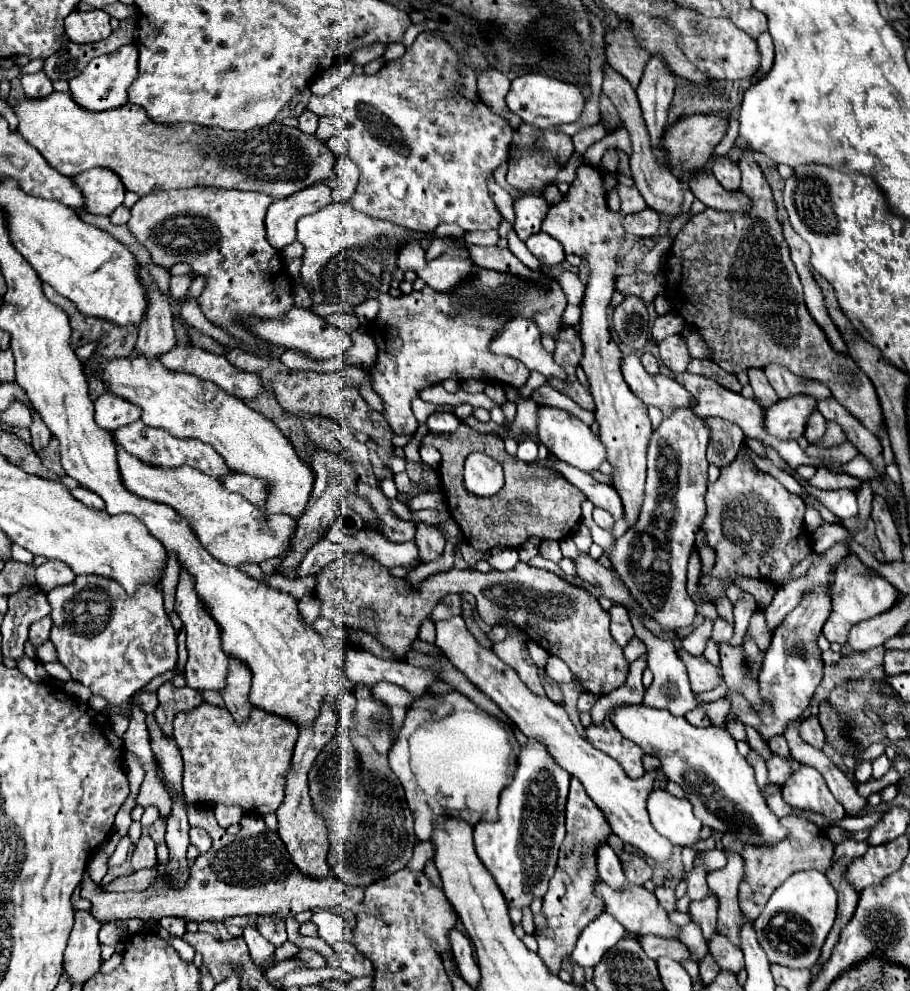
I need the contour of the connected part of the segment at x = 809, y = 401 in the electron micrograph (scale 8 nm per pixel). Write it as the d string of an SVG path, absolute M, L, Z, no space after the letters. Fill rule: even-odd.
M790 397L778 401L766 411L766 429L774 437L800 439L804 435L808 417L816 411L814 397Z

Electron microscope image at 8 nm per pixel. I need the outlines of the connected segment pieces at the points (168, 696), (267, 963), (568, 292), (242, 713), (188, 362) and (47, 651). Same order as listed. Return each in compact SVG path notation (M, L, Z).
M170 681L158 689L158 699L160 699L160 705L158 705L158 715L154 715L154 719L158 727L164 729L162 733L170 739L174 739L172 735L174 717L182 711L192 711L196 709L196 705L204 703L204 697L198 691L188 687L174 687Z
M244 927L242 937L248 943L250 957L252 957L254 965L258 965L264 971L272 969L274 967L274 951L276 951L276 947L270 941L266 941L254 927Z
M562 271L556 279L562 285L562 291L564 291L568 303L580 305L582 297L584 297L584 283L578 279L578 275L572 273L572 271Z
M230 657L228 689L224 689L222 697L226 701L230 715L236 719L236 723L244 723L250 717L250 711L252 711L252 705L248 703L250 681L252 681L252 675L250 675L248 667Z
M174 345L170 351L162 353L158 359L162 361L164 367L168 367L168 369L172 369L172 371L184 371L184 373L196 375L196 377L200 377L200 379L212 381L212 383L216 383L218 387L222 387L224 391L228 391L228 393L232 393L232 395L236 395L236 397L254 399L254 397L262 391L262 379L260 379L256 373L238 371L236 367L232 367L232 365L228 363L226 357L208 353L208 351L198 349L198 347L192 347L192 345Z
M48 640L36 649L36 657L42 663L57 662L57 653L53 643Z

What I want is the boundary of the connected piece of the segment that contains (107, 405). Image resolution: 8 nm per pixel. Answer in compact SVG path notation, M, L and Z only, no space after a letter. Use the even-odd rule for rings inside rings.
M112 393L100 395L94 401L94 405L96 423L108 431L116 431L118 427L124 427L140 419L140 409L136 409L136 405L128 405L128 401L124 401L122 397L112 397Z

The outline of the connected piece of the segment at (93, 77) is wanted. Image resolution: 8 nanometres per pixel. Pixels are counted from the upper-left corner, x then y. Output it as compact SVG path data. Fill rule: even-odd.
M124 45L116 53L92 59L80 75L70 79L70 95L86 111L98 113L118 109L128 103L128 87L136 77L138 77L138 49L136 45Z

